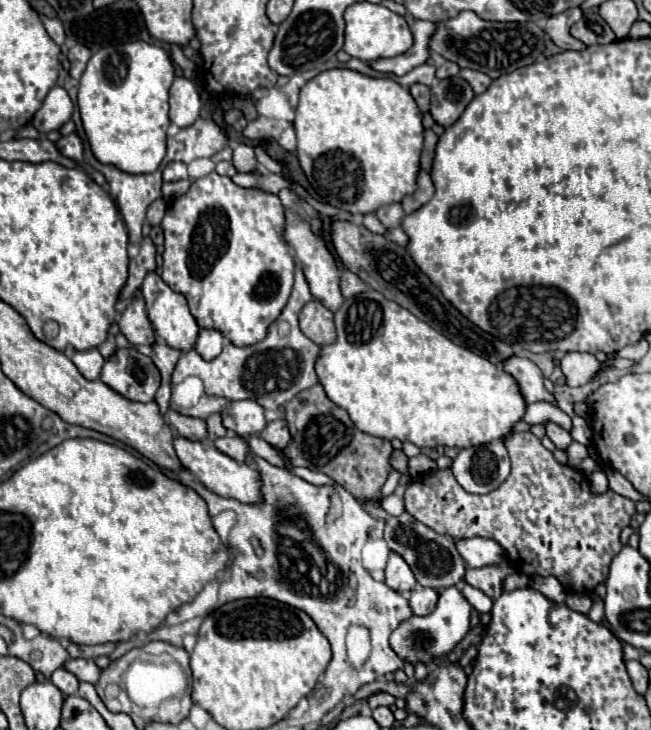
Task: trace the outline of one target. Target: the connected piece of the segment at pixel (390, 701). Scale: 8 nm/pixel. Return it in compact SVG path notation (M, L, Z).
M376 693L376 695L370 695L368 697L368 705L370 705L370 709L382 707L382 705L390 707L390 705L394 705L394 697L388 695L388 693Z

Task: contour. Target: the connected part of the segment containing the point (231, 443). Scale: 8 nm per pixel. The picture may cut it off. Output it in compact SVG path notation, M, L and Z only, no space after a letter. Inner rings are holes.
M226 435L226 437L220 437L220 439L214 441L214 447L216 447L218 451L222 451L224 455L232 457L232 459L238 461L238 463L244 463L246 457L250 455L248 445L246 445L238 435Z

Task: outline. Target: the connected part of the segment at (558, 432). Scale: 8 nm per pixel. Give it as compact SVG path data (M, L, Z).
M548 423L546 425L546 435L550 437L550 441L556 445L556 449L568 449L568 445L572 443L572 437L568 431L564 431L562 427Z

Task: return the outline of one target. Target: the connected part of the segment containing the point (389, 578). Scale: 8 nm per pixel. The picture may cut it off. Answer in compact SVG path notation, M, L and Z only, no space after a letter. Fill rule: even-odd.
M394 551L390 553L388 565L386 565L386 585L398 593L410 591L416 585L416 579L414 579L408 563Z

